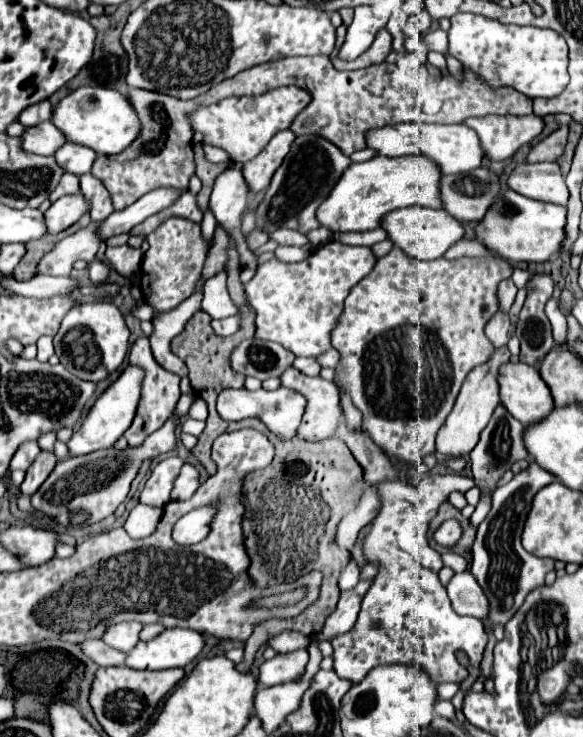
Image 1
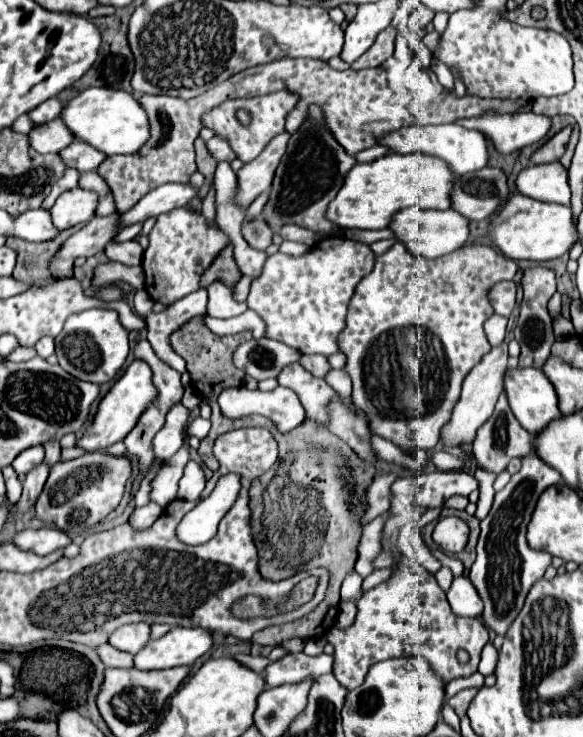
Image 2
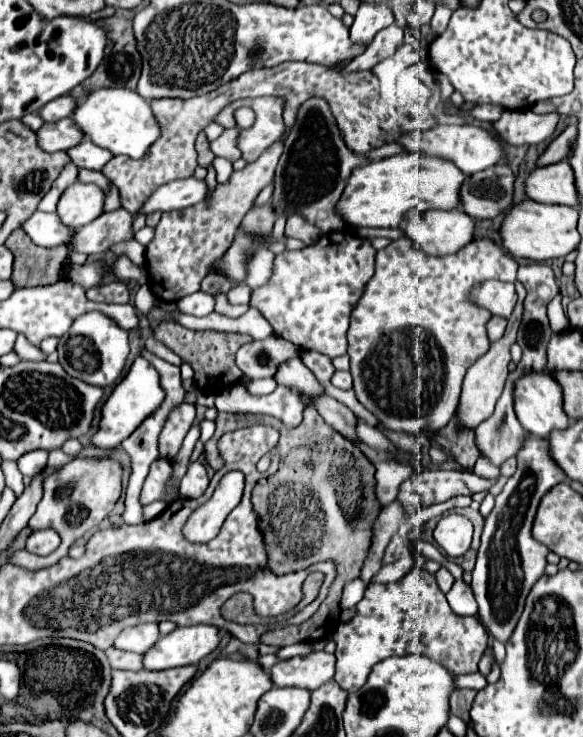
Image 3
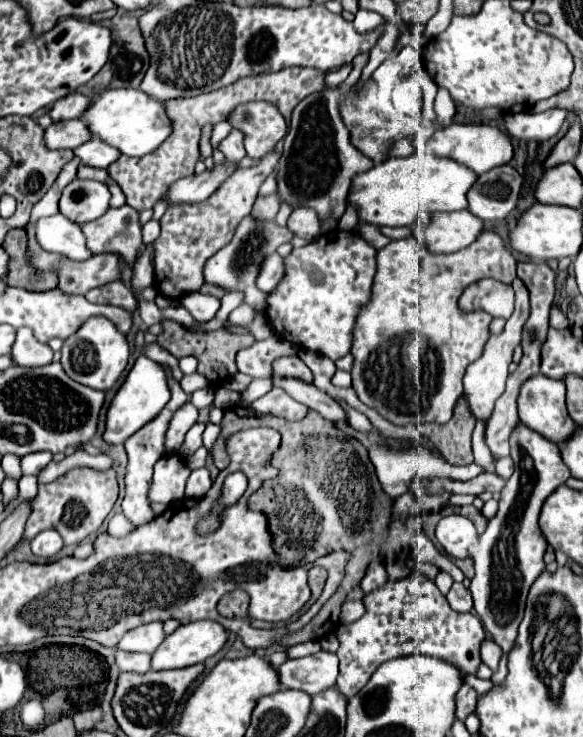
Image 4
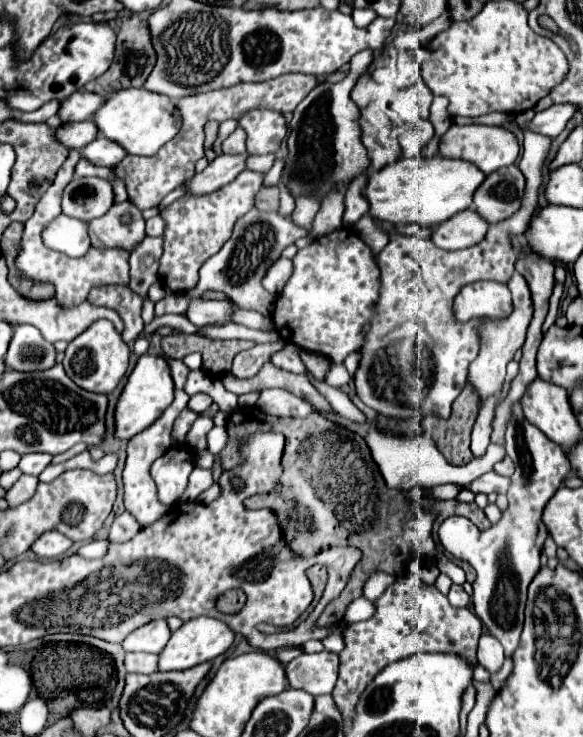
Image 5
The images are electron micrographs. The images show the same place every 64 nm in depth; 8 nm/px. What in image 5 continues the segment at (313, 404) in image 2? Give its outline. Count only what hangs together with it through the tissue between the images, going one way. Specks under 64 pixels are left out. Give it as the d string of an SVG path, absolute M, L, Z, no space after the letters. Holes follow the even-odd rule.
M286 344L282 352L276 352L272 358L272 364L294 374L306 374L306 366L300 360L300 348L294 344Z

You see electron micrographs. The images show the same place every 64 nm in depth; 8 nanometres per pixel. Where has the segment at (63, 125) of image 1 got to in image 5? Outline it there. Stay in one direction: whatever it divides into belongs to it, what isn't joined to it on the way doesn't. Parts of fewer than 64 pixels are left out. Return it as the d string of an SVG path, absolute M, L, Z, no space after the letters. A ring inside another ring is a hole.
M128 88L110 94L106 104L96 112L94 124L106 138L124 146L128 154L138 156L154 156L166 142L170 142L178 134L178 128L182 128L176 102L146 88Z

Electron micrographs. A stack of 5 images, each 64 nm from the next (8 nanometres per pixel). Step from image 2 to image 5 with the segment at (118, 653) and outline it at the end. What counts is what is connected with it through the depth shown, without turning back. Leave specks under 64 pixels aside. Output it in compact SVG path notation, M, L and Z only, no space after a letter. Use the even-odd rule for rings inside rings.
M126 654L126 670L136 674L154 674L158 672L158 656L154 654Z

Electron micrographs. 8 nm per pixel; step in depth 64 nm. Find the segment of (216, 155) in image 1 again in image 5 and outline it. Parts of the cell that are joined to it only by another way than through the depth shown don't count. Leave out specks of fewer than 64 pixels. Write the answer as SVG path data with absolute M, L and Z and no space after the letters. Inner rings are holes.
M238 126L224 142L222 142L222 152L224 154L242 154L246 152L246 132Z

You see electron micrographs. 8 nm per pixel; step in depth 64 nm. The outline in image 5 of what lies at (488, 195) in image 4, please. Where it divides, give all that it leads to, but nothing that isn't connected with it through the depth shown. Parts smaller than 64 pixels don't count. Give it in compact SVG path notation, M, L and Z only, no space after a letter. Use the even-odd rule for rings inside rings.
M518 166L500 168L486 176L484 184L474 194L476 212L490 224L502 222L520 210L526 180Z

